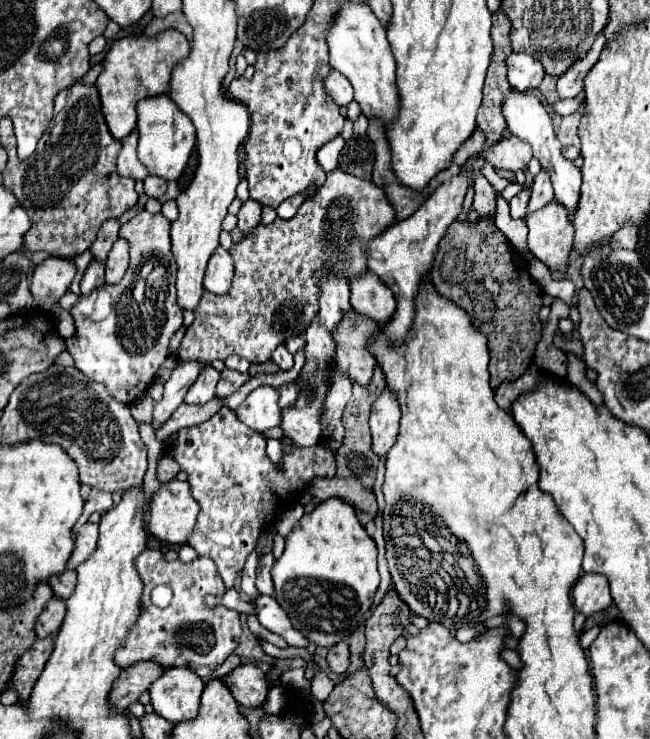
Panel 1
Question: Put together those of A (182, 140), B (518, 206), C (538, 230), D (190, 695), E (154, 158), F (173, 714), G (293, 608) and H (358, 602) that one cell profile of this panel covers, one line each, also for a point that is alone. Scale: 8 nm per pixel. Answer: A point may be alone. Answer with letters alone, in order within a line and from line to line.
A E
B
C
D F
G H

